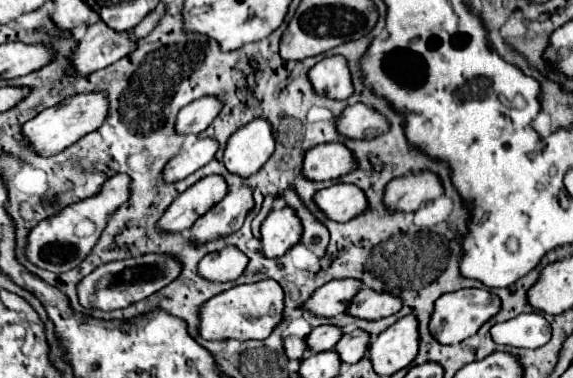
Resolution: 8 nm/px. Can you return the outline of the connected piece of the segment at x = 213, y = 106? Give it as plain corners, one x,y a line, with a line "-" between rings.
207,95
207,97
201,97
199,101
191,101
191,105
179,111
175,129
185,135
189,133
199,135
219,115
219,109
223,109
223,101
219,101
219,97

